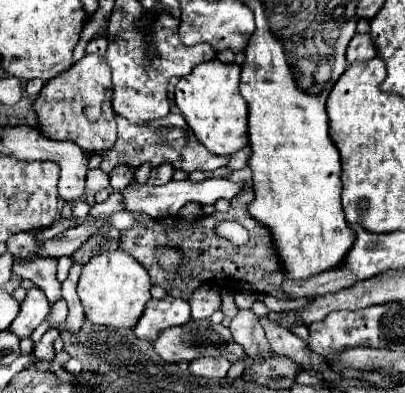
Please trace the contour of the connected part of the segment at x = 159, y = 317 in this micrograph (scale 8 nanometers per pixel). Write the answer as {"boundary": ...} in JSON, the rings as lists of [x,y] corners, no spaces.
{"boundary":[[[167,296],[163,300],[151,300],[145,306],[143,316],[135,324],[133,332],[137,338],[153,342],[157,332],[169,326],[179,326],[191,320],[191,306],[183,298]]]}

